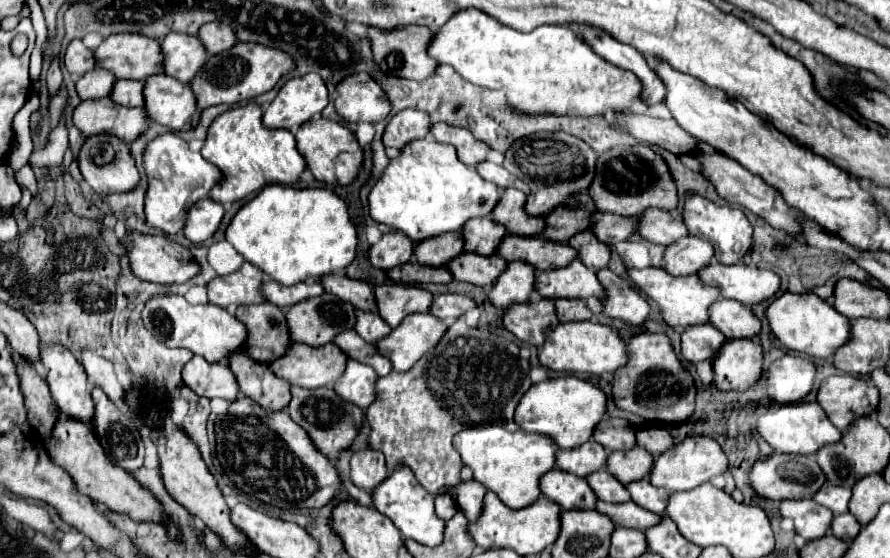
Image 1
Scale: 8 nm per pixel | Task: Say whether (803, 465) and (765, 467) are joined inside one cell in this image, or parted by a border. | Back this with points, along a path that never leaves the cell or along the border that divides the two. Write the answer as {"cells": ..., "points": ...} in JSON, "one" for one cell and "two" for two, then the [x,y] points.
{"cells":"one","points":[[783,462]]}

